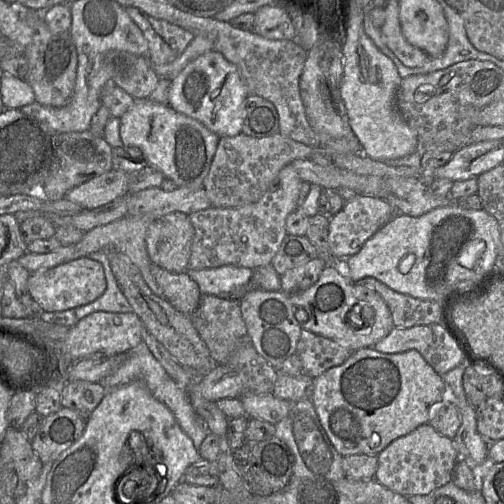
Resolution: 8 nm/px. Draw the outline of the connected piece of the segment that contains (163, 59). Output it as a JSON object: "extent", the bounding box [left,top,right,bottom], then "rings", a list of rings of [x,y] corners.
{"extent":[125,6,194,66],"rings":[[[127,6],[125,10],[147,40],[148,59],[154,66],[174,61],[194,39],[191,32],[168,21],[154,18],[139,8]]]}

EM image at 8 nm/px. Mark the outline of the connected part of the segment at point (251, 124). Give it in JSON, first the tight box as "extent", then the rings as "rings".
{"extent":[243,95,279,138],"rings":[[[248,95],[245,110],[243,134],[262,138],[279,133],[279,117],[273,103],[261,96]]]}

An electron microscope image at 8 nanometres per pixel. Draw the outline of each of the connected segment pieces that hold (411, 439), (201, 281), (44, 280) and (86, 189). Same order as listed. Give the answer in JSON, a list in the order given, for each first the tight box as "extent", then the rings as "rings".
[{"extent":[374,423,459,497],"rings":[[[428,423],[394,440],[377,458],[378,467],[374,479],[404,497],[432,494],[434,490],[452,481],[454,467],[459,460],[453,440],[441,435]]]},{"extent":[187,265,259,300],"rings":[[[224,265],[201,270],[187,270],[187,274],[195,281],[202,295],[214,295],[223,299],[240,300],[254,288],[259,288],[253,281],[253,270],[247,267]]]},{"extent":[27,256,106,312],"rings":[[[87,256],[40,269],[29,275],[27,288],[32,298],[45,312],[59,312],[77,308],[95,301],[106,290],[103,265]]]},{"extent":[66,168,130,209],"rings":[[[113,168],[71,189],[66,198],[84,209],[95,209],[129,194],[130,174]]]}]

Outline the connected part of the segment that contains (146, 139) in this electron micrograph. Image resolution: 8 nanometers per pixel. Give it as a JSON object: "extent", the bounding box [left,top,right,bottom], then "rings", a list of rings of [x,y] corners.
{"extent":[120,98,220,188],"rings":[[[150,98],[134,99],[130,108],[120,117],[120,137],[124,146],[138,147],[147,164],[159,169],[166,179],[173,181],[178,187],[189,188],[203,187],[220,139],[220,136],[199,121],[177,112],[169,104],[158,103]]]}

